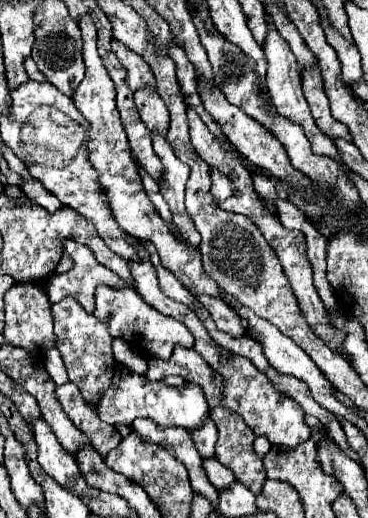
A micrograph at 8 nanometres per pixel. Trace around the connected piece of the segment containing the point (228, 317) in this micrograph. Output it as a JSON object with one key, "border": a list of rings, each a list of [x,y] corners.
{"border":[[[195,295],[195,299],[211,313],[213,321],[217,323],[217,329],[221,329],[223,333],[229,333],[231,337],[245,335],[241,319],[237,319],[237,313],[229,309],[229,305],[225,305],[221,299],[205,297],[205,295]]]}

